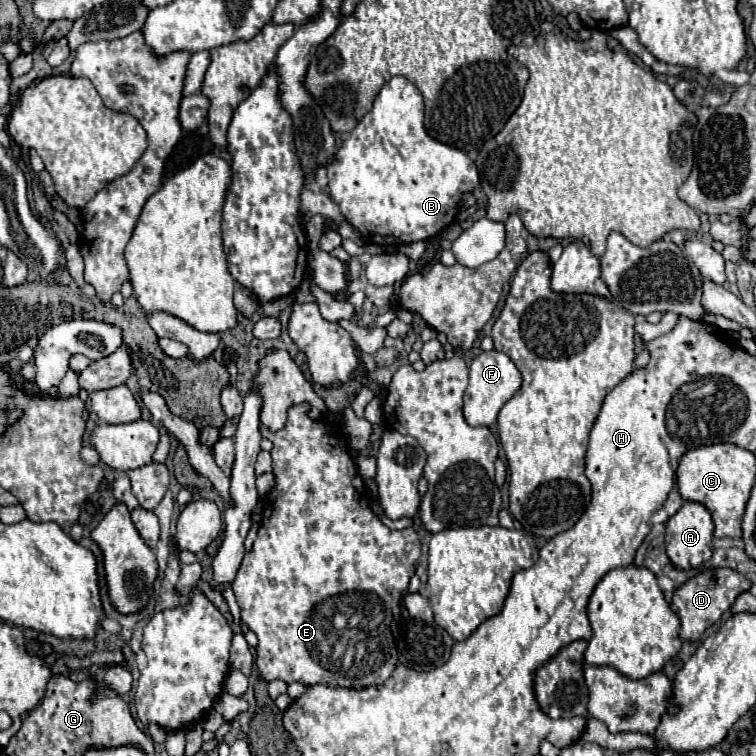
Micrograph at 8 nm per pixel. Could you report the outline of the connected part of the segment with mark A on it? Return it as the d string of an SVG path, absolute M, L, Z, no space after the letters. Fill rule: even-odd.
M687 500L679 512L675 516L671 516L665 524L667 532L665 532L665 548L667 548L667 556L671 558L671 562L677 568L697 568L703 562L707 562L713 554L713 520L711 520L711 512L699 504L699 502L691 502Z

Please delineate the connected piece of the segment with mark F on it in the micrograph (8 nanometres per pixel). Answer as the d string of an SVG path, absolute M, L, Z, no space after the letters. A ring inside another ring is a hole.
M491 350L481 352L477 358L473 358L469 368L469 386L465 390L465 404L463 414L469 426L491 426L497 422L497 414L503 408L507 400L521 388L521 372L511 362L511 358L503 352Z

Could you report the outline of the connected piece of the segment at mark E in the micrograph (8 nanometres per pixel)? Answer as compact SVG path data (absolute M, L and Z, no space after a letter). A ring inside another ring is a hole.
M301 404L301 406L293 406L289 410L289 418L283 430L279 432L269 432L267 428L261 428L261 434L265 438L269 438L273 442L273 474L275 474L275 486L273 490L265 496L263 500L263 520L261 520L261 528L259 528L259 536L253 544L253 550L249 554L245 554L237 576L233 580L233 592L237 596L239 608L241 608L241 620L249 626L249 630L253 630L259 638L259 646L257 646L257 668L259 674L271 682L271 680L283 680L283 682L301 682L305 686L309 684L327 684L327 686L343 686L343 688L365 688L365 686L373 686L373 684L383 684L391 672L395 670L397 664L397 646L395 646L395 636L393 636L393 626L399 622L401 618L401 608L399 602L403 598L403 592L407 592L409 586L409 578L415 572L415 564L417 558L421 556L421 542L417 532L409 526L405 530L389 530L385 524L381 524L381 520L373 514L373 510L369 508L369 502L365 498L365 484L363 478L359 476L353 458L349 456L347 450L347 438L343 434L325 434L325 424L319 420L311 420L307 416L309 406Z

